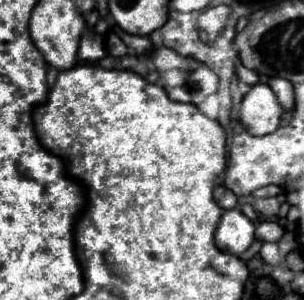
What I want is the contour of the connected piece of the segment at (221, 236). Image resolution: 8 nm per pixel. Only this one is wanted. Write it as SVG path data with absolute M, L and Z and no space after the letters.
M227 209L215 231L215 245L231 255L241 255L255 241L255 225L239 211Z

